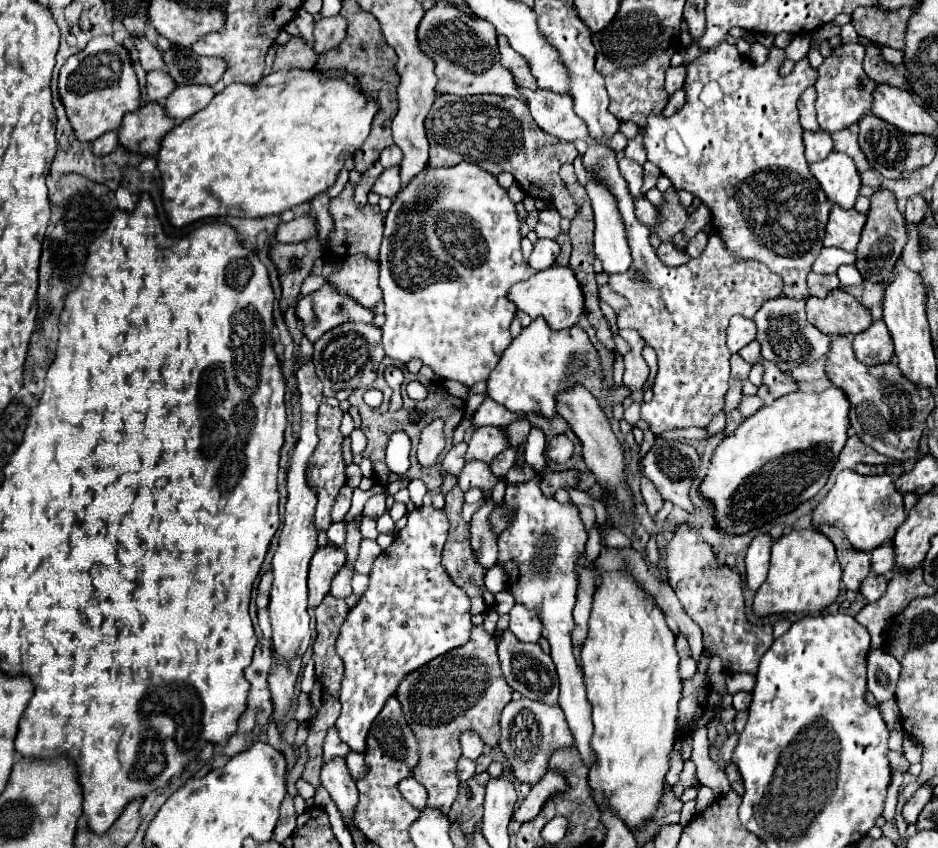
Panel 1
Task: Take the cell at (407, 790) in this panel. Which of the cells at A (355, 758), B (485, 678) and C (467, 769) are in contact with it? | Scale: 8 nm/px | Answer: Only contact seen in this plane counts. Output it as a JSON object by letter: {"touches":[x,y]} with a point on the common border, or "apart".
{"A":"apart","B":{"touches":[424,787]},"C":"apart"}

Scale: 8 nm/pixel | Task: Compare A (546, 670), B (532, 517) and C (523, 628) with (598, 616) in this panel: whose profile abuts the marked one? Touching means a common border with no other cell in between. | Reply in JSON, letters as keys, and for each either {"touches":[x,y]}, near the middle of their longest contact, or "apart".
{"A":"apart","B":{"touches":[591,715]},"C":"apart"}

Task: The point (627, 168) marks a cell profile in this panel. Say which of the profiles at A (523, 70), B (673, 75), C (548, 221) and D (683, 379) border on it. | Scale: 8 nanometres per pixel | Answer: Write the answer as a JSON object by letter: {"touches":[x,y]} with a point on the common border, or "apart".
{"A":"apart","B":"apart","C":"apart","D":{"touches":[624,180]}}

